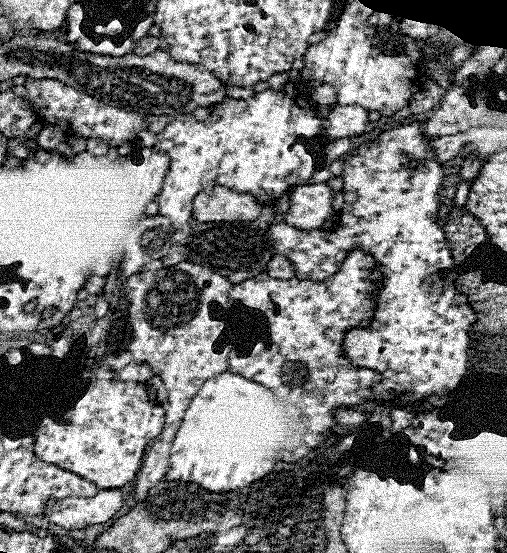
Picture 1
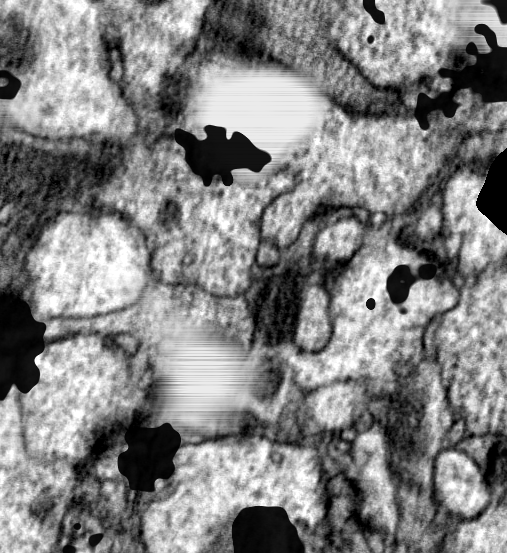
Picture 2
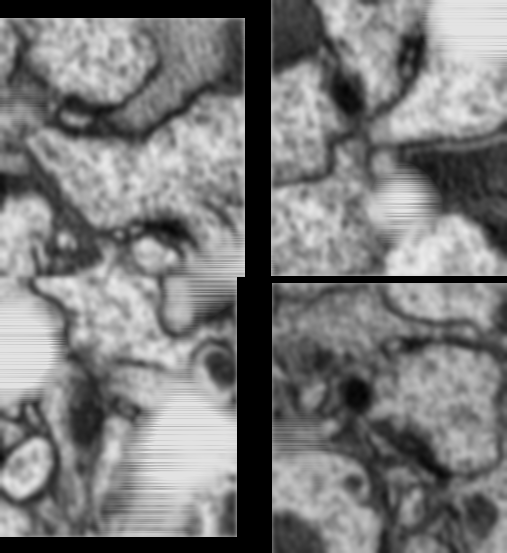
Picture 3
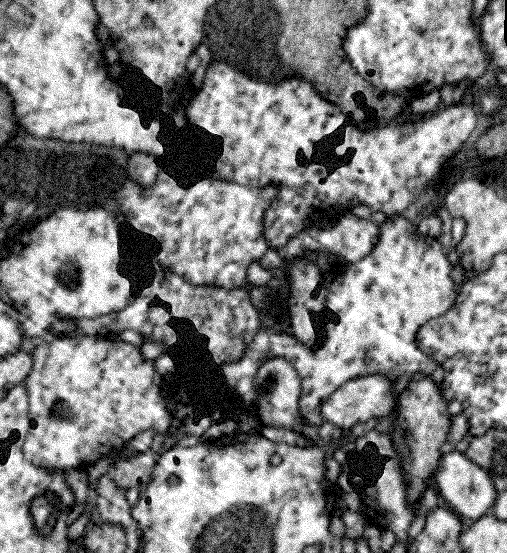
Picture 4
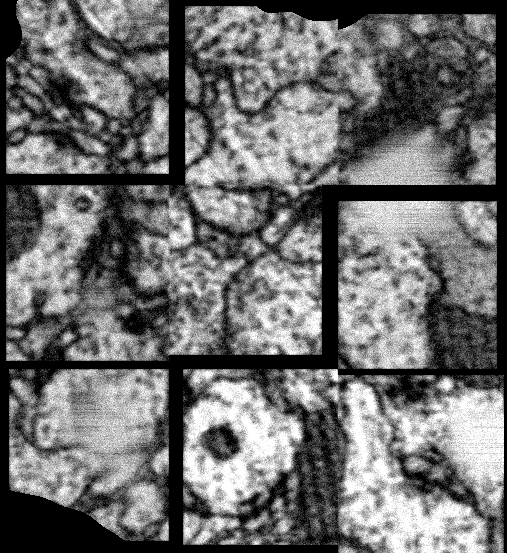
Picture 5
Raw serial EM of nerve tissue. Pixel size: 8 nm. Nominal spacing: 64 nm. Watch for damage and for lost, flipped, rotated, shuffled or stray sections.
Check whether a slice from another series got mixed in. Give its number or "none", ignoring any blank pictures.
none

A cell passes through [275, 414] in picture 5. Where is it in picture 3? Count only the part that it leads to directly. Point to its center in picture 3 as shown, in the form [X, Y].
[443, 263]

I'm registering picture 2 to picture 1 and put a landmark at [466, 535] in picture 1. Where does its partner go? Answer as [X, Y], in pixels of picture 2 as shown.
[51, 9]

